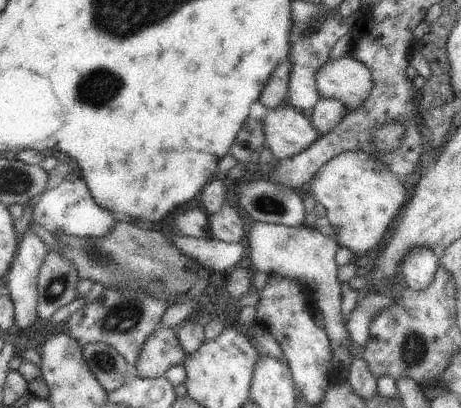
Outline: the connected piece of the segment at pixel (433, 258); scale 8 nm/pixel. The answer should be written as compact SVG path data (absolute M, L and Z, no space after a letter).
M418 247L405 254L401 262L402 282L413 289L423 289L434 278L439 264L440 254L430 247Z

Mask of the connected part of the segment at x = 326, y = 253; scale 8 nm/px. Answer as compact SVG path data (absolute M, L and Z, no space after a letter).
M249 221L247 228L247 242L246 243L246 258L249 264L256 269L266 272L266 274L281 274L282 276L296 279L310 285L313 288L314 300L317 300L317 316L322 327L326 329L329 336L330 344L332 344L333 358L332 363L334 368L340 372L340 376L345 378L348 383L347 376L349 375L349 368L351 362L354 360L356 353L354 343L349 338L346 329L348 316L343 318L340 304L342 302L342 294L340 292L339 278L337 277L336 252L338 252L339 244L334 239L319 233L316 229L309 228L305 225L298 227L287 227L284 225L275 225L274 223L259 223L256 221Z

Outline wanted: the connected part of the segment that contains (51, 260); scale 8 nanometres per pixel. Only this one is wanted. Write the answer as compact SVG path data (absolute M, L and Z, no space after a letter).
M51 249L41 262L37 276L37 313L39 319L48 320L56 310L70 304L76 294L79 273L63 255Z

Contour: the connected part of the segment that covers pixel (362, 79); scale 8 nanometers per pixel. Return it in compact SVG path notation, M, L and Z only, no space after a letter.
M350 54L343 57L330 57L315 72L316 88L320 99L340 99L347 104L347 114L356 110L369 96L373 87L370 67Z

